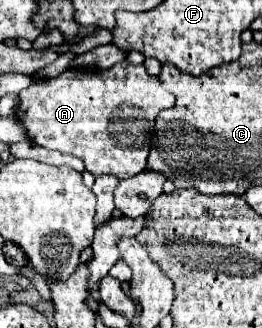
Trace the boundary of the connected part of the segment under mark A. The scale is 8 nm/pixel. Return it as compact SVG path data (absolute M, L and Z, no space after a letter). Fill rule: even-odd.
M128 62L114 64L108 70L64 70L56 78L30 84L18 96L20 106L16 116L20 122L24 118L22 124L34 144L80 158L94 176L114 174L118 178L130 178L144 170L154 120L160 110L174 106L174 94L162 88L158 76L150 76L142 64Z

